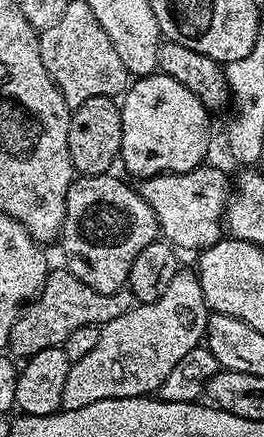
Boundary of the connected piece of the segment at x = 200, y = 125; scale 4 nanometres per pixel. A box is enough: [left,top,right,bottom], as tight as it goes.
[119,73,211,180]

